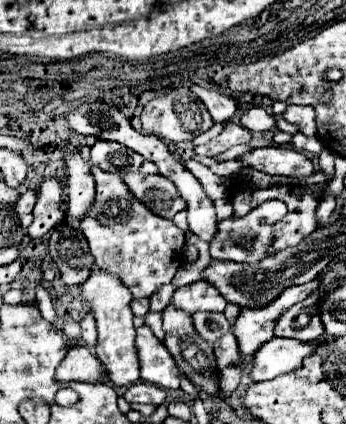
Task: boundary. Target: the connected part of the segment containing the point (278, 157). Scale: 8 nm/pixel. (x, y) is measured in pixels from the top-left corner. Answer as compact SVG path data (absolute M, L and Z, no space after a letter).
M264 146L256 148L244 156L242 160L248 160L248 166L266 174L282 174L292 178L308 178L314 174L314 162L308 160L302 152L296 152L286 146Z

